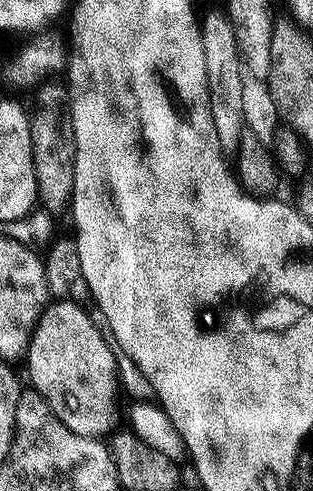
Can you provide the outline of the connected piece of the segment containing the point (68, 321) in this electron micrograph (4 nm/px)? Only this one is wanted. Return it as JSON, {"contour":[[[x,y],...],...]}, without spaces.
{"contour":[[[53,300],[41,313],[29,339],[29,380],[32,391],[45,399],[67,430],[105,438],[118,427],[117,352],[106,333],[97,329],[98,321],[81,308],[75,300]]]}

